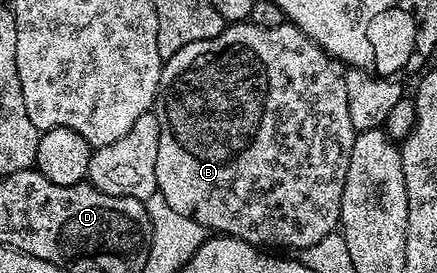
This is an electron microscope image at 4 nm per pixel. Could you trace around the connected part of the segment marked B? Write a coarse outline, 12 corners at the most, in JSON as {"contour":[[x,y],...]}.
{"contour":[[233,22],[164,61],[157,190],[300,250],[355,131],[329,53]]}

